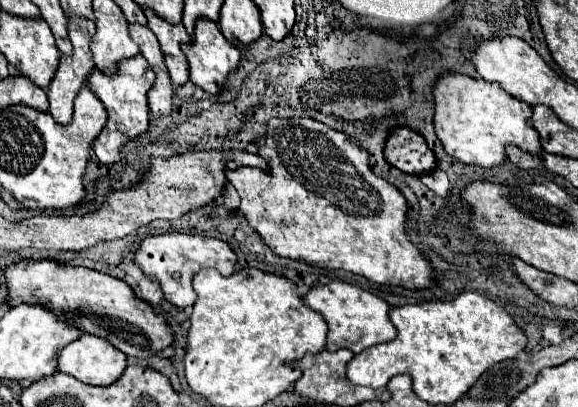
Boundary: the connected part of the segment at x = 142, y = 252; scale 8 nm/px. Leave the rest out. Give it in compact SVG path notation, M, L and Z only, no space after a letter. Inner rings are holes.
M166 233L166 235L150 235L146 237L138 251L134 253L134 263L142 269L146 277L158 279L162 293L166 301L172 305L184 309L196 301L196 293L192 289L192 277L200 269L216 269L222 275L232 275L234 265L236 265L236 255L228 247L228 243L214 239L214 237L204 237L204 235L186 235L186 233Z

